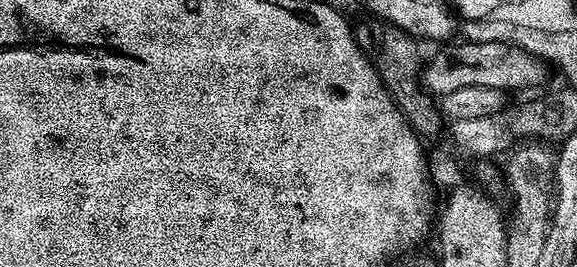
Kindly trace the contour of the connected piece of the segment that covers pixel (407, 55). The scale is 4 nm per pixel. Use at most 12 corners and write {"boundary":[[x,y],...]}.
{"boundary":[[380,20],[354,27],[394,102],[420,137],[443,119],[425,90],[418,41]]}

